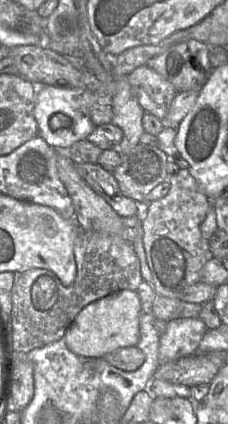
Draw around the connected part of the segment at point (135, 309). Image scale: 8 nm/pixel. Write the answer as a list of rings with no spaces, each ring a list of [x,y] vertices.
[[[121,290],[85,306],[69,326],[65,341],[68,348],[83,357],[104,357],[121,348],[136,346],[140,338],[141,304],[137,291]]]

